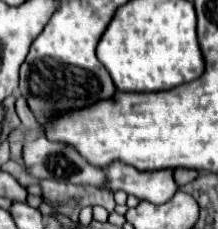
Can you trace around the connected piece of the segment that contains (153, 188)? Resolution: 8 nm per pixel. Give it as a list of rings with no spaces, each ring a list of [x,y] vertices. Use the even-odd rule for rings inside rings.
[[[114,162],[108,168],[108,188],[110,190],[124,190],[126,194],[134,194],[140,200],[148,200],[152,204],[168,202],[178,184],[174,180],[174,170],[156,170],[156,172],[140,172],[126,164]]]

